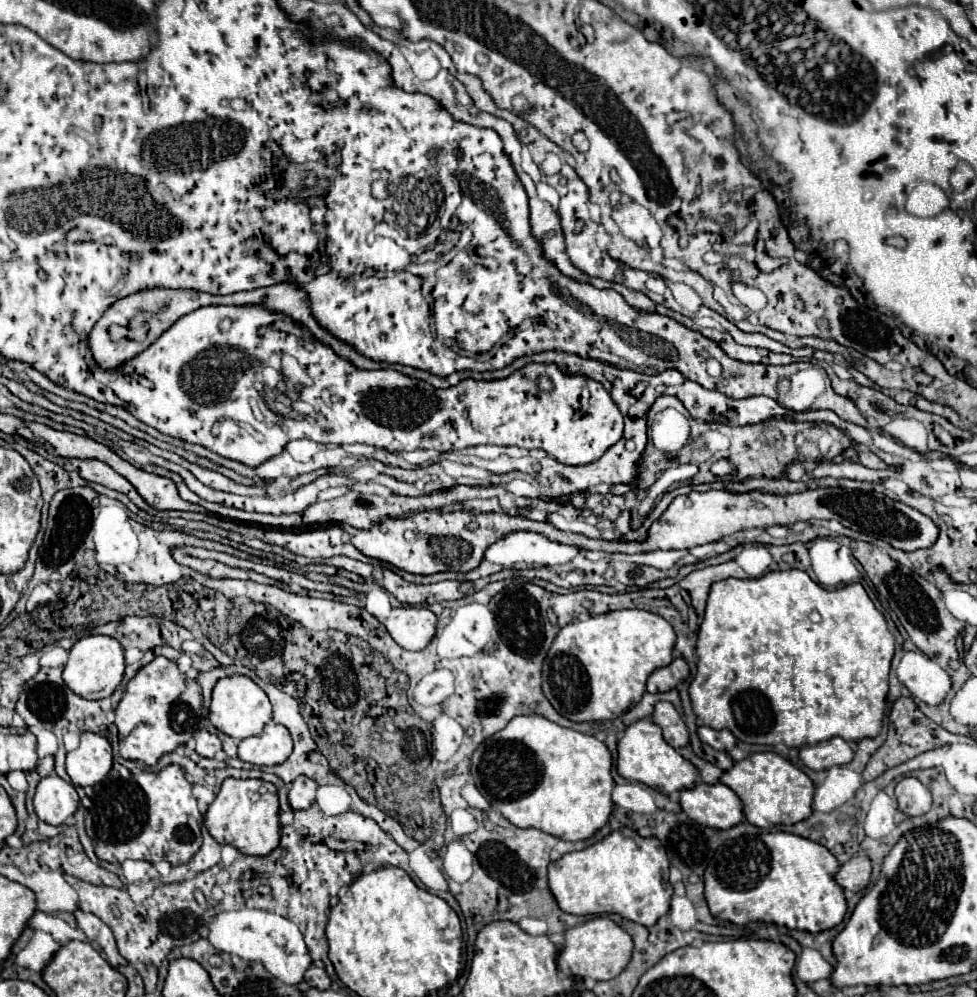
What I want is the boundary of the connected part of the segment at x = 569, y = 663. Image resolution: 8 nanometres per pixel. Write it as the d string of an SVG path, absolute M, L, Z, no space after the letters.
M612 610L606 614L576 620L560 628L554 644L548 650L542 668L542 690L550 704L572 722L614 720L632 706L636 706L646 692L646 678L660 666L672 662L672 648L676 634L672 626L658 614L648 610Z

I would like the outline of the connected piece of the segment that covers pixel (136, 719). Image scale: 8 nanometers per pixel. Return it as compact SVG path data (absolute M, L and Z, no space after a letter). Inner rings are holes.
M156 656L128 682L126 692L116 708L120 754L126 760L138 760L152 766L160 760L160 756L174 752L180 744L186 744L196 734L200 718L202 692L196 680L182 674L176 662Z

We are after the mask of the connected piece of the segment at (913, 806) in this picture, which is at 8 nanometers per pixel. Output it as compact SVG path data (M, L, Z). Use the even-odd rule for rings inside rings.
M906 776L896 784L896 798L898 798L898 808L906 816L926 814L932 806L930 790L918 778L912 776Z

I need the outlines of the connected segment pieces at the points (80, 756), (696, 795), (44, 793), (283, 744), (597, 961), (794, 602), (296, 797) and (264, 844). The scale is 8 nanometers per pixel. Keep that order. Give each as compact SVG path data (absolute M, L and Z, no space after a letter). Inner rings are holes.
M94 732L80 734L80 746L66 756L66 772L76 786L94 786L112 768L110 742Z
M698 782L692 788L680 790L680 806L694 822L698 822L702 826L710 826L710 828L726 830L726 828L732 828L732 826L736 826L738 822L744 820L740 798L722 782L716 782L716 784Z
M58 774L42 778L34 796L34 810L40 820L48 824L64 824L78 808L80 798L72 784L64 782Z
M268 722L258 736L244 738L238 744L238 758L256 766L282 764L292 752L292 738L286 726Z
M598 916L566 930L564 950L558 956L558 968L564 976L578 978L590 976L594 980L612 980L628 966L628 962L632 960L632 950L634 950L632 936L610 918Z
M778 570L778 572L768 572L760 578L748 578L748 580L726 578L722 582L714 582L714 586L710 588L704 622L700 624L698 630L696 654L698 657L696 678L690 684L690 700L692 700L694 714L704 726L710 726L714 730L728 728L742 742L768 744L768 746L786 744L790 748L802 748L802 746L824 742L834 736L840 736L846 742L858 742L862 738L874 738L882 728L886 694L888 694L888 672L894 656L894 636L888 630L886 618L876 610L864 586L858 582L848 584L844 588L826 590L802 570Z
M296 778L292 784L290 784L290 792L288 792L288 802L294 810L306 810L314 804L314 798L316 798L316 788L318 784L312 780L312 778Z
M226 778L222 782L216 800L204 814L208 832L220 844L230 844L242 854L266 856L280 844L280 816L278 816L278 794L276 786L264 780L240 780Z

